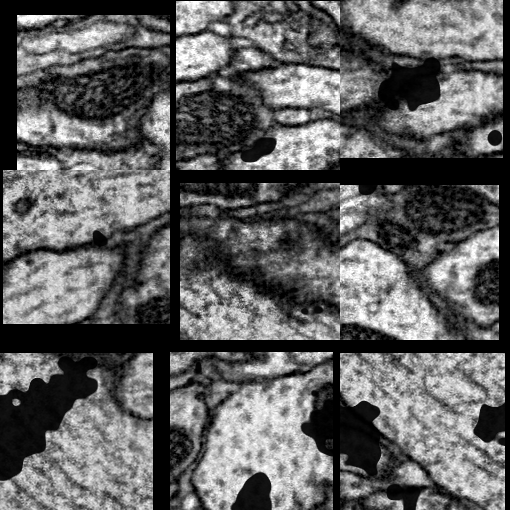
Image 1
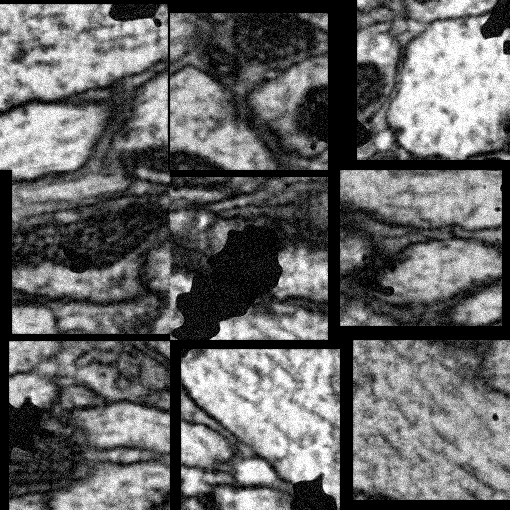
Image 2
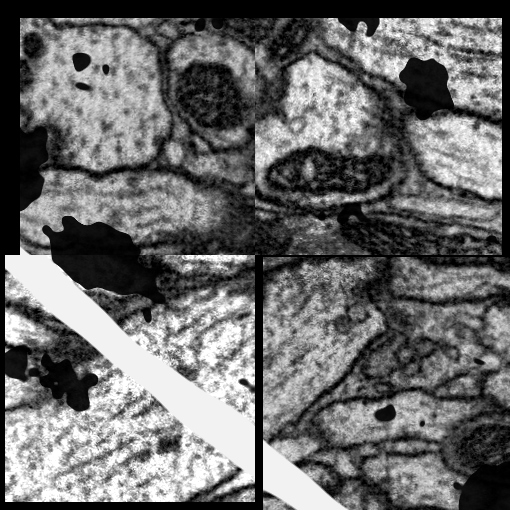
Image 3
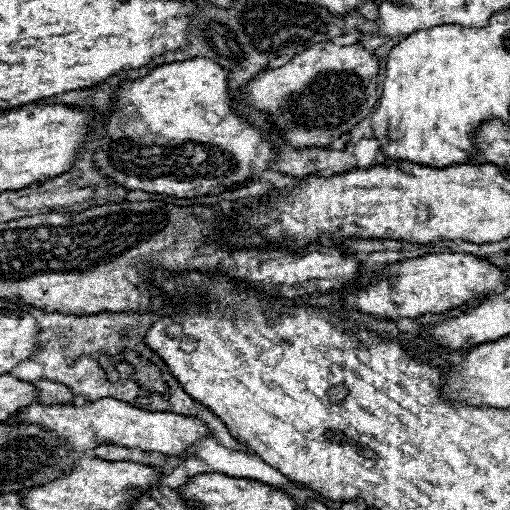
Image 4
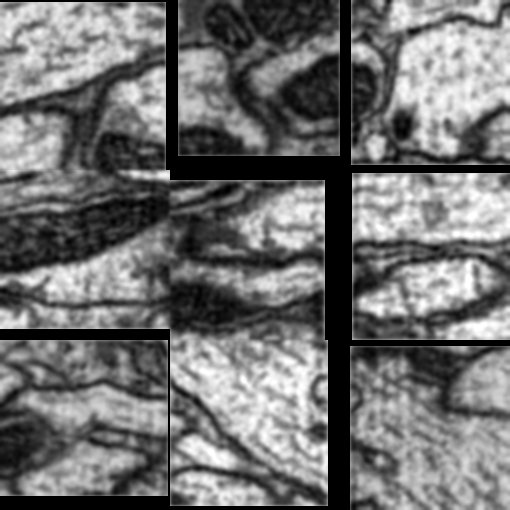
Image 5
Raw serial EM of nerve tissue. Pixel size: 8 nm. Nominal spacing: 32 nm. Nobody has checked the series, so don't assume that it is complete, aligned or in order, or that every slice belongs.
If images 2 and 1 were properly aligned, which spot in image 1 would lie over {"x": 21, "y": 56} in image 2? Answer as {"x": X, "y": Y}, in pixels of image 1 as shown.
{"x": 26, "y": 206}

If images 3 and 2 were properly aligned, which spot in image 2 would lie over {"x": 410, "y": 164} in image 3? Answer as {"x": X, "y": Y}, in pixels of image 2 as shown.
{"x": 92, "y": 155}

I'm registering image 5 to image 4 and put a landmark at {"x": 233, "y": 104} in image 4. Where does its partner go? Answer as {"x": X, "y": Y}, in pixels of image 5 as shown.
{"x": 240, "y": 90}

